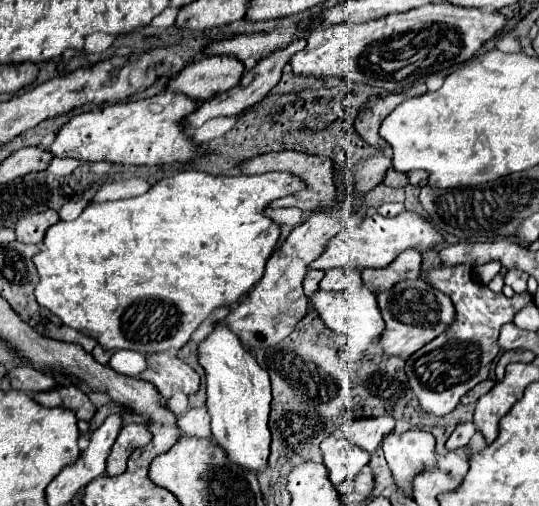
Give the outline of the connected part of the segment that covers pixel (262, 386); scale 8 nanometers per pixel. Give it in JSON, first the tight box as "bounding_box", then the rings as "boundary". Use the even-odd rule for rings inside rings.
{"bounding_box":[198,324,270,472],"boundary":[[[216,324],[206,340],[198,346],[200,364],[206,372],[206,408],[212,418],[212,436],[216,444],[226,452],[232,464],[238,464],[250,472],[262,472],[268,466],[270,456],[270,378],[262,370],[252,352],[240,346],[240,340],[226,326]]]}

